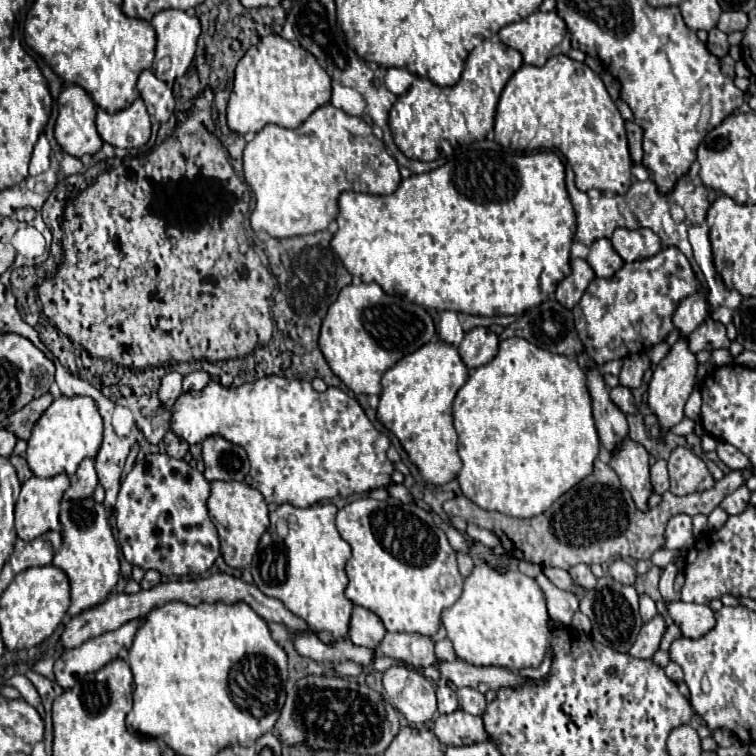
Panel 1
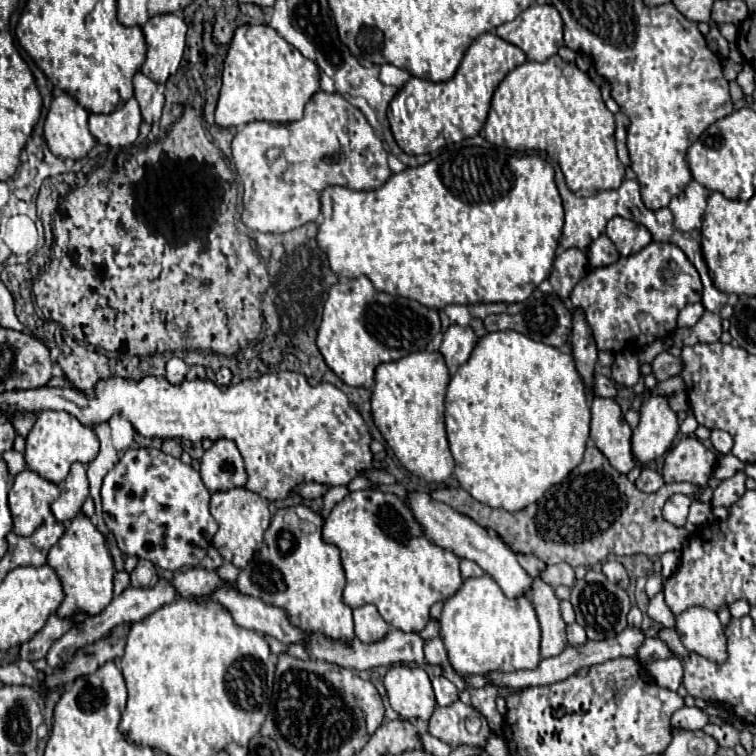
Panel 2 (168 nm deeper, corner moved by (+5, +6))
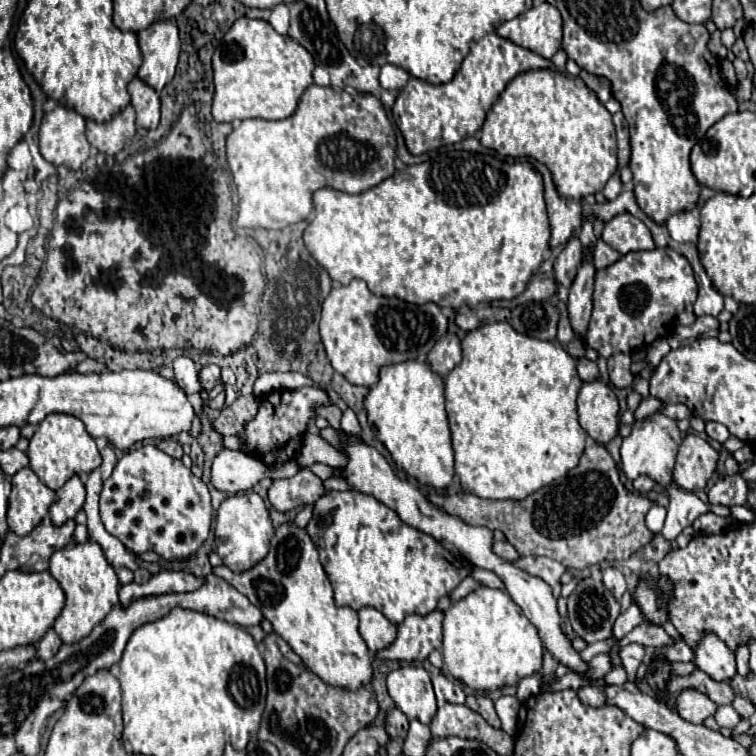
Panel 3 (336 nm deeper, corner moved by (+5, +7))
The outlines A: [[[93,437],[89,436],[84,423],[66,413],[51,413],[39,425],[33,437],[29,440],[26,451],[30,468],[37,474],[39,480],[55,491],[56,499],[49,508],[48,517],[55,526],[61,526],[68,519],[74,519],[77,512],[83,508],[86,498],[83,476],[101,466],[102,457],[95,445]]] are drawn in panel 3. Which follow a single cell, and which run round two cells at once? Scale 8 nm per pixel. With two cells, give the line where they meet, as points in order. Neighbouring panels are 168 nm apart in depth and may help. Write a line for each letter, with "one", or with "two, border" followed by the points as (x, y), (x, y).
A: two, border (82, 477), (77, 474), (71, 476), (55, 491)

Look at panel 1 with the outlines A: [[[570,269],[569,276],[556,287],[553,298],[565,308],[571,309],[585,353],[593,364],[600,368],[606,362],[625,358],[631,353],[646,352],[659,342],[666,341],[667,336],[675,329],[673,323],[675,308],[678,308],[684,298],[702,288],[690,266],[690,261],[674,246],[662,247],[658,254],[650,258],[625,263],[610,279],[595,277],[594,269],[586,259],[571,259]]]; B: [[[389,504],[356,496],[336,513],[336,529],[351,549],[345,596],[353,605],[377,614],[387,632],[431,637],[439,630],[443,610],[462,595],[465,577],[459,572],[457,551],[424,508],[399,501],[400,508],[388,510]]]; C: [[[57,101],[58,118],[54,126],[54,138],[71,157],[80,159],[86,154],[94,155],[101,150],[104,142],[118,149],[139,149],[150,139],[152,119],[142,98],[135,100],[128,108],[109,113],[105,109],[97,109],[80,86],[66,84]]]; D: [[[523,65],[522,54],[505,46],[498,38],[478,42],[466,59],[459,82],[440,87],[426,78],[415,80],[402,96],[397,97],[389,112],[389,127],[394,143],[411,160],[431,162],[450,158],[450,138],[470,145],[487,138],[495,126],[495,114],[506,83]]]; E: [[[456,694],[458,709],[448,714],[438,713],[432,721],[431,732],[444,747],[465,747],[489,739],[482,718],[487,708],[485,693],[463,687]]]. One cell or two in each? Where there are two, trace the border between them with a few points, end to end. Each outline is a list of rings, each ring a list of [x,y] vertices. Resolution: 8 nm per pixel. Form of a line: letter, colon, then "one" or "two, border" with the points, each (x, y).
A: two, border (594, 276), (582, 292), (581, 298), (573, 306), (573, 309)
B: one
C: two, border (97, 109), (94, 121), (95, 128), (103, 142)
D: one
E: two, border (459, 708), (470, 713), (481, 717)

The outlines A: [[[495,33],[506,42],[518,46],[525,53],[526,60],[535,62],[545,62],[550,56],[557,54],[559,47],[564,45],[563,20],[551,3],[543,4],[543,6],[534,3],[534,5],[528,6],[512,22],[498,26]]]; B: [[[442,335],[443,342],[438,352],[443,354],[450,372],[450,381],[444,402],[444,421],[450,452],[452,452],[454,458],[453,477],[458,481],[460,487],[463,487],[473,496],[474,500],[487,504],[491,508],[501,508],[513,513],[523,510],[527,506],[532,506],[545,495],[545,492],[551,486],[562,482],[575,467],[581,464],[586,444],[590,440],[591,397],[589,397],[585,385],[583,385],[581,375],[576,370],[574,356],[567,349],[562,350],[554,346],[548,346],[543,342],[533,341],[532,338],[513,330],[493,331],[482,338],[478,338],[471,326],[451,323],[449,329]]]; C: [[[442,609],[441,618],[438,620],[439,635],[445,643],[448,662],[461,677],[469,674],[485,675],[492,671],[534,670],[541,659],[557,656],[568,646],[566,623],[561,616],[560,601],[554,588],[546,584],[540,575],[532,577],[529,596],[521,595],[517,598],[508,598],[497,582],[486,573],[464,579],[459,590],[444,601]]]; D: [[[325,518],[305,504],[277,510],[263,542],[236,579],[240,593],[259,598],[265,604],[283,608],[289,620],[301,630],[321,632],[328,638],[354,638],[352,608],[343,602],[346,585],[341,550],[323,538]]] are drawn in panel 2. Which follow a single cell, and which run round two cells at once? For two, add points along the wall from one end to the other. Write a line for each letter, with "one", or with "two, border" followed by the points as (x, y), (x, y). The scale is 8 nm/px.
A: one
B: two, border (479, 338), (466, 361), (450, 375)
C: two, border (529, 596), (538, 619), (540, 632), (539, 654), (542, 658)
D: one

